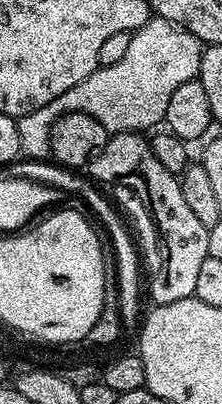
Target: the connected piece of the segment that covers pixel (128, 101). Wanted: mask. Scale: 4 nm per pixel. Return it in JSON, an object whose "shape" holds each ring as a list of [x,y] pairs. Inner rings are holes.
{"shape":[[[154,16],[143,28],[131,35],[128,50],[120,62],[112,66],[100,66],[84,82],[76,82],[72,90],[64,90],[60,98],[17,117],[18,147],[23,157],[42,162],[50,156],[50,131],[65,112],[79,112],[96,118],[107,133],[145,133],[145,128],[154,130],[165,121],[168,101],[172,94],[189,80],[198,79],[202,61],[203,43],[186,28]]]}

